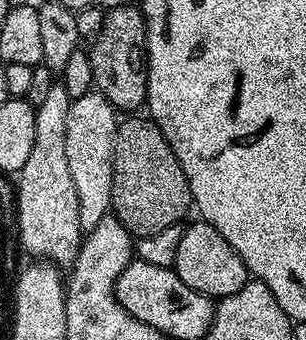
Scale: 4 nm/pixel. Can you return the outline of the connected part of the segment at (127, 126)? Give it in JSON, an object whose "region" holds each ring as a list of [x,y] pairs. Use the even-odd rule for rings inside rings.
{"region":[[[130,116],[119,121],[114,137],[114,163],[112,164],[113,217],[124,224],[124,228],[135,239],[156,236],[164,228],[179,225],[182,217],[192,210],[190,185],[176,160],[176,152],[164,140],[164,132],[149,117]]]}

